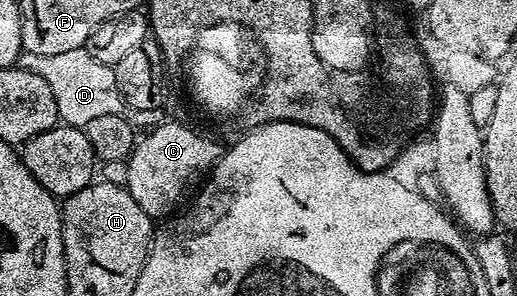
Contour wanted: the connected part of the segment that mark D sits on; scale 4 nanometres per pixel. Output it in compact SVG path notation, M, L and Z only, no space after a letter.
M85 48L66 50L64 54L31 54L22 51L19 64L20 67L31 70L31 74L39 74L39 78L43 78L47 86L51 86L58 117L74 128L84 128L87 122L92 122L103 114L122 115L123 101L119 86L115 86L113 65L91 58Z

